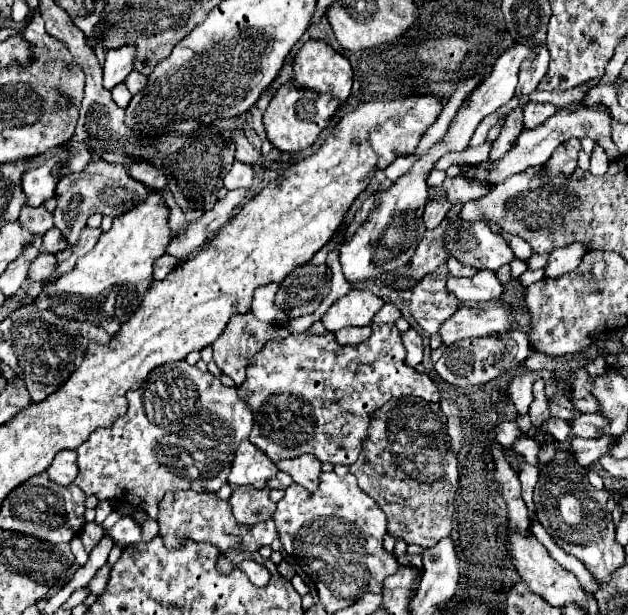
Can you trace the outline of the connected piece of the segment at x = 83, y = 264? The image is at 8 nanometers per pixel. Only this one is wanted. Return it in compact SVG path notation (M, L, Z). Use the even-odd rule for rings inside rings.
M151 194L125 216L113 218L111 230L101 234L97 246L89 254L81 256L71 272L43 286L43 292L33 300L35 308L61 312L63 318L77 322L109 322L105 330L109 336L115 336L123 322L131 318L143 302L143 296L153 282L153 262L165 254L165 246L173 238L167 218L169 210L157 194ZM107 292L121 292L121 300L103 300Z

